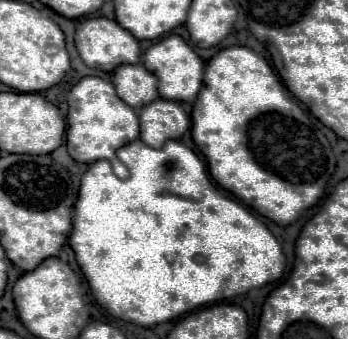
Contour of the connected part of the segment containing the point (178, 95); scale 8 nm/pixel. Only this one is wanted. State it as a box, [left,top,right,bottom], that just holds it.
[143,35,203,103]

